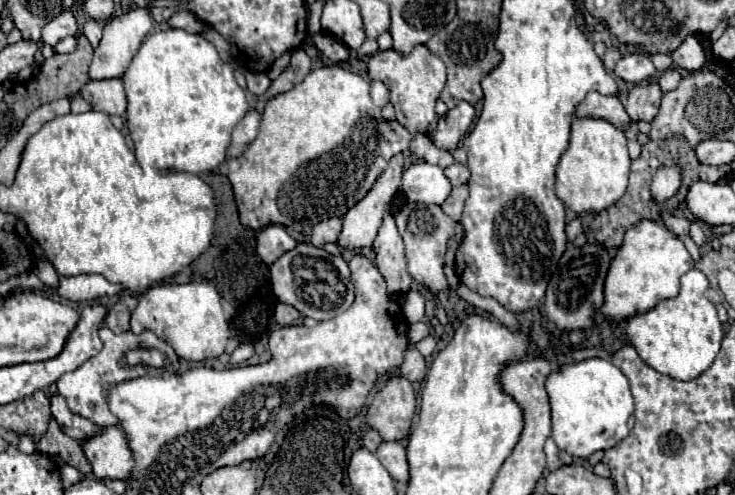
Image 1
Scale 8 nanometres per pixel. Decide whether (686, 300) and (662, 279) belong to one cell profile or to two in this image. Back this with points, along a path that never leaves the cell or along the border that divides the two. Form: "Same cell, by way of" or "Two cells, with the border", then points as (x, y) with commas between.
Two cells, with the border (627, 320), (635, 315), (651, 311), (653, 307), (656, 307), (665, 299), (675, 298), (679, 292), (681, 275), (694, 268)

